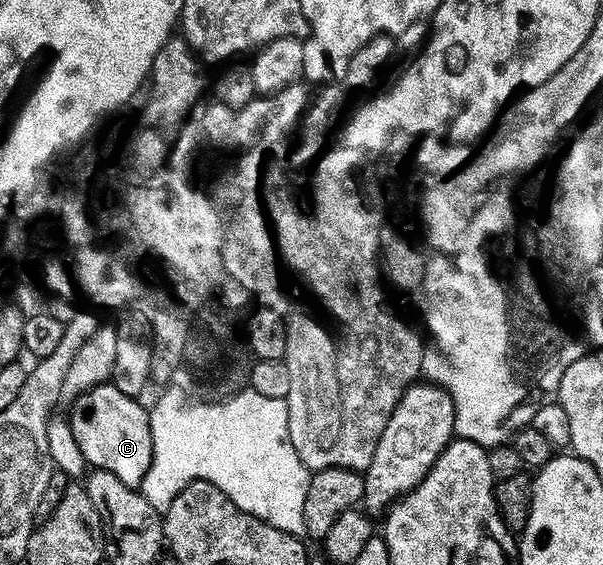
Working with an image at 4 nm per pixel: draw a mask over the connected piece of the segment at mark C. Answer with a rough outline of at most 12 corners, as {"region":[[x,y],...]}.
{"region":[[112,382],[72,401],[87,465],[141,485],[150,413]]}

